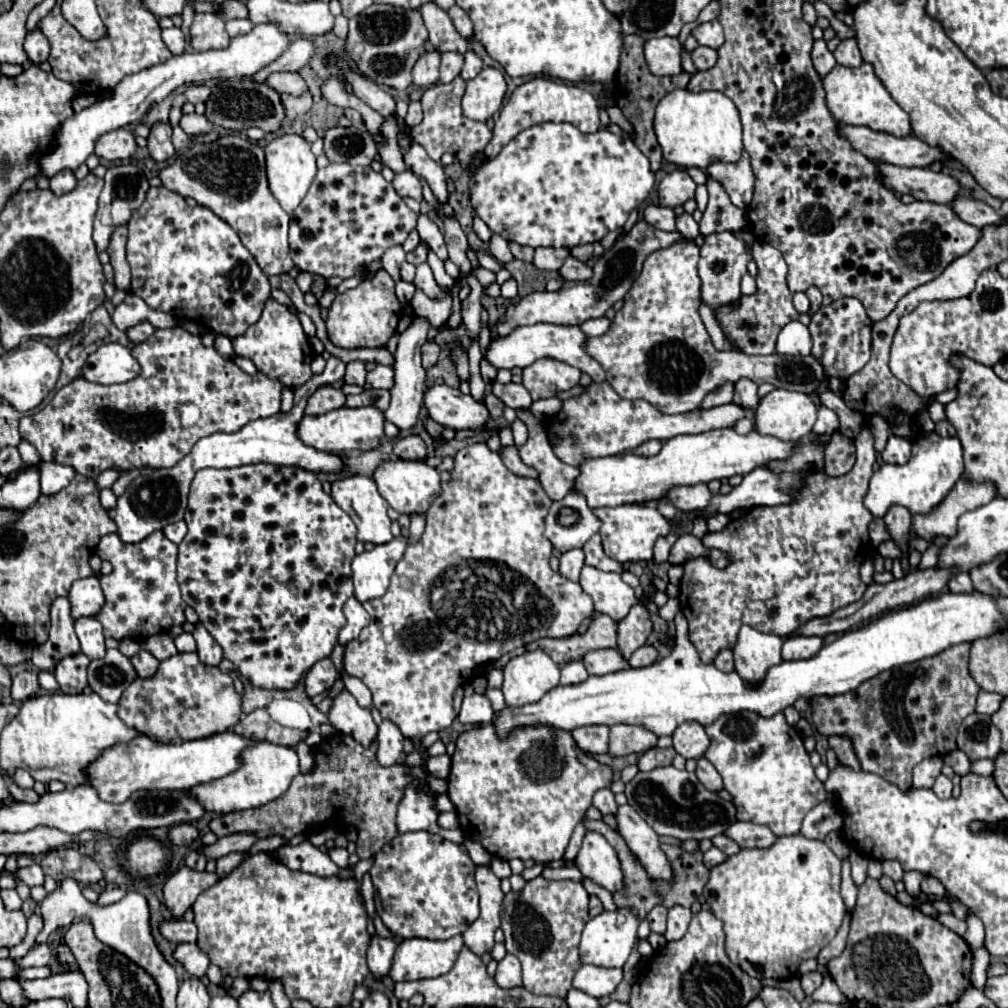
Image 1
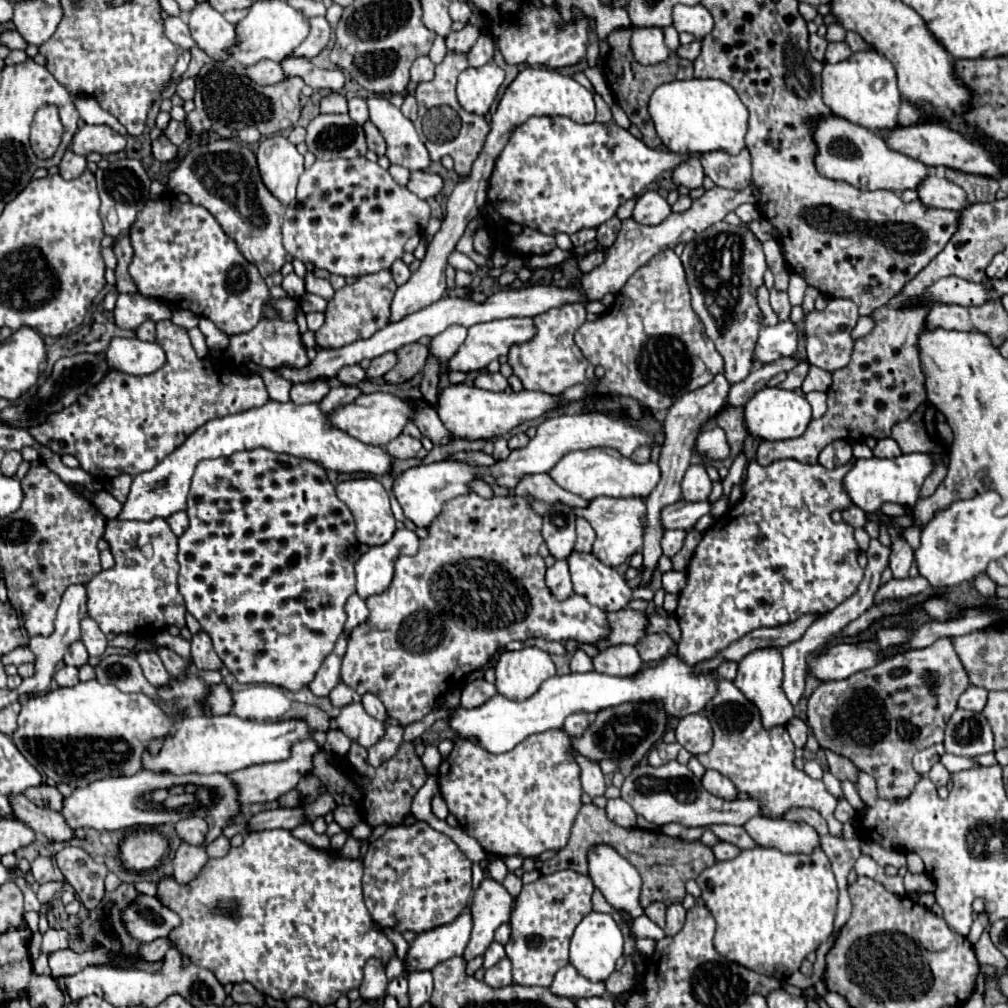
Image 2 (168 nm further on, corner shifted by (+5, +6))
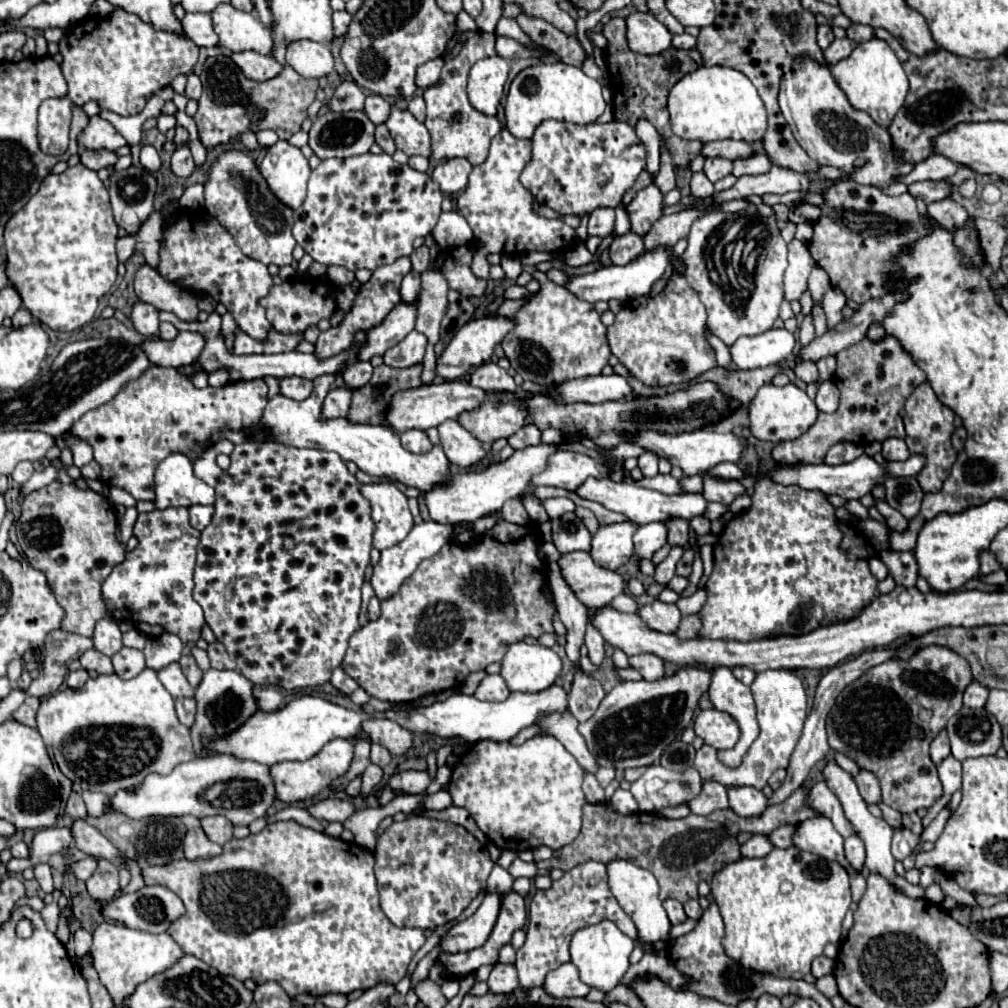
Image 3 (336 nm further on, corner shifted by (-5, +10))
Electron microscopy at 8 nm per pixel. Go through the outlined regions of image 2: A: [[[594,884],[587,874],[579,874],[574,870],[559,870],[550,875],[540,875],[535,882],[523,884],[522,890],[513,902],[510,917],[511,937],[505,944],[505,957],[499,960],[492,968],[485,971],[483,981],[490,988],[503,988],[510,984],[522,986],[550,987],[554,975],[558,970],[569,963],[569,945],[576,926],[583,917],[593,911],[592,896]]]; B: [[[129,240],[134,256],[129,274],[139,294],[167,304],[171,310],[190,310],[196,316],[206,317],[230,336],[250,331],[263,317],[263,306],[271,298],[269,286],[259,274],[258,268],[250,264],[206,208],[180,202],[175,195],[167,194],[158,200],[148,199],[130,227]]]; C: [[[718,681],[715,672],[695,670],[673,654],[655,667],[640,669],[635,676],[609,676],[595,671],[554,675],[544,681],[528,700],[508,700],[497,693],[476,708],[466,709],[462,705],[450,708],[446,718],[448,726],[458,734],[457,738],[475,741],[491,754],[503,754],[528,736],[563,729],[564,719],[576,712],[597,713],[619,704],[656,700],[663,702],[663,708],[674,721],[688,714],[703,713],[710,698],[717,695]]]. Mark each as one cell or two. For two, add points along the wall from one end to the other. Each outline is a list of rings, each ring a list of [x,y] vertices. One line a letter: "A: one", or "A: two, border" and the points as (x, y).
A: two, border (505, 957), (511, 964), (513, 982)
B: one
C: one

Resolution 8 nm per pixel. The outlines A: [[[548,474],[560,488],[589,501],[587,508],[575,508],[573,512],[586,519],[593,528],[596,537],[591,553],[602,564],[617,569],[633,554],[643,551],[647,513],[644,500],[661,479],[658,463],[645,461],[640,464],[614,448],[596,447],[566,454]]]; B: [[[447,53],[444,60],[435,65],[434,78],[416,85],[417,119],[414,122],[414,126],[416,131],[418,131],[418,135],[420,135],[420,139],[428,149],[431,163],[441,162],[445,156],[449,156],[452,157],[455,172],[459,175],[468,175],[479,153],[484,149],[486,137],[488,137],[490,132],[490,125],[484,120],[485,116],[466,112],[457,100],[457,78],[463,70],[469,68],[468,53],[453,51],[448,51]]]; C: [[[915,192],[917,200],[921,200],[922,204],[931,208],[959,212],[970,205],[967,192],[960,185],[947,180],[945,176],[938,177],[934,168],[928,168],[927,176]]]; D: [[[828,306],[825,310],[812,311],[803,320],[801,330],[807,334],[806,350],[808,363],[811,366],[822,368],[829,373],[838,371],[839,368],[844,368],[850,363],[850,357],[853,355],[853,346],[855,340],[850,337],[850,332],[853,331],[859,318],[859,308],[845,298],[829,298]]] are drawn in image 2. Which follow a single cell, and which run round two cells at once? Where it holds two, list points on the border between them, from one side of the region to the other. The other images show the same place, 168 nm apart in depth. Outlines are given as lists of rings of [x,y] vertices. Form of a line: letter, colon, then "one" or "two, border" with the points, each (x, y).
A: two, border (643, 500), (633, 495), (630, 497), (599, 495), (589, 501)
B: one
C: one
D: one

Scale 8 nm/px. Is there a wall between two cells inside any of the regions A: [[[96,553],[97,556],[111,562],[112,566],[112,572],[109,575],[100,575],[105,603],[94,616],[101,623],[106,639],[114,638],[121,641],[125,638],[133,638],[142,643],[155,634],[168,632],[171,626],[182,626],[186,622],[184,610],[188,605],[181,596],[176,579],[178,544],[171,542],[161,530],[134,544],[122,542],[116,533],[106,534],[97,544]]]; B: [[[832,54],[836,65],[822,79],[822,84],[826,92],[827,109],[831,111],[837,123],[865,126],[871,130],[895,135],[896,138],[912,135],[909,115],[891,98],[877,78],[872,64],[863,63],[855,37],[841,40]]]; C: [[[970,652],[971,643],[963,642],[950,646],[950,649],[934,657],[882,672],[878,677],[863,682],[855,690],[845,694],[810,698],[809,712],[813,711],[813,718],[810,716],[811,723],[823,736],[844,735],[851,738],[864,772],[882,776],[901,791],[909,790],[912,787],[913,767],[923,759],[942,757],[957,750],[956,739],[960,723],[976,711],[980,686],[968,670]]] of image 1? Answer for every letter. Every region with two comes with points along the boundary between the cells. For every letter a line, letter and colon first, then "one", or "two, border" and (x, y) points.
A: one
B: two, border (863, 63), (857, 67), (836, 64)
C: one

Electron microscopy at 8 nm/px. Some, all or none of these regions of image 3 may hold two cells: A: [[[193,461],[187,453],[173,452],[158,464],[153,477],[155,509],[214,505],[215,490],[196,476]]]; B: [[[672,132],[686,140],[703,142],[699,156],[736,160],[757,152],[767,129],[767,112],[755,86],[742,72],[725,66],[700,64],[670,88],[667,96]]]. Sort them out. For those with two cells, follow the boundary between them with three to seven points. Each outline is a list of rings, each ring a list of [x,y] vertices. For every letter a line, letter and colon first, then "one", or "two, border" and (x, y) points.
A: one
B: two, border (703, 143), (705, 141), (728, 138), (756, 144)

